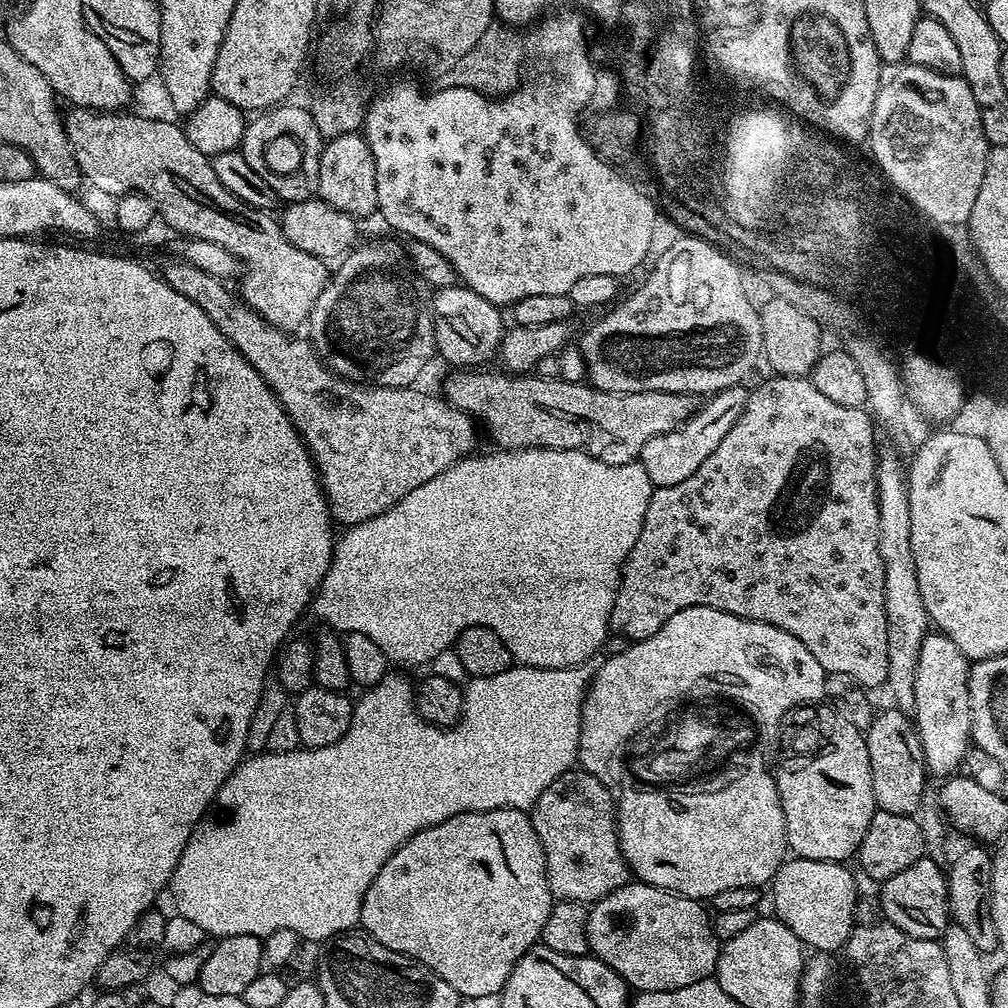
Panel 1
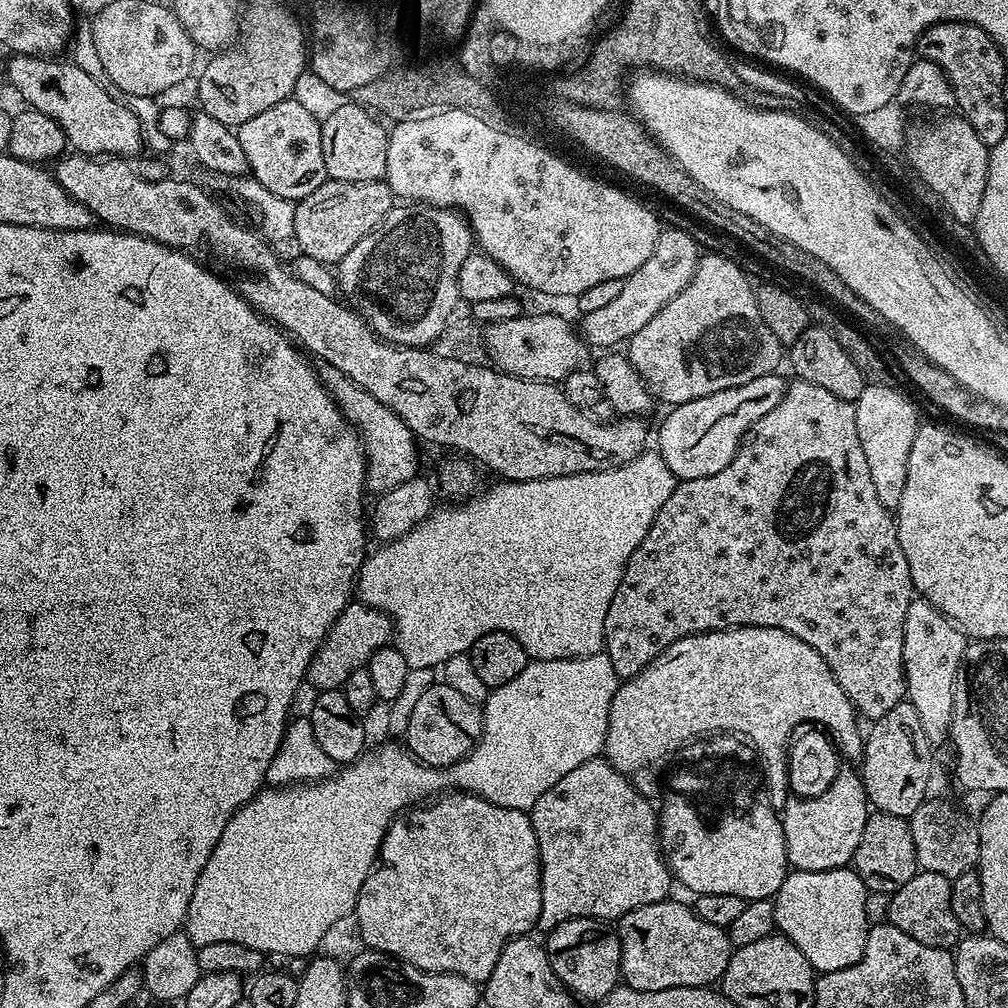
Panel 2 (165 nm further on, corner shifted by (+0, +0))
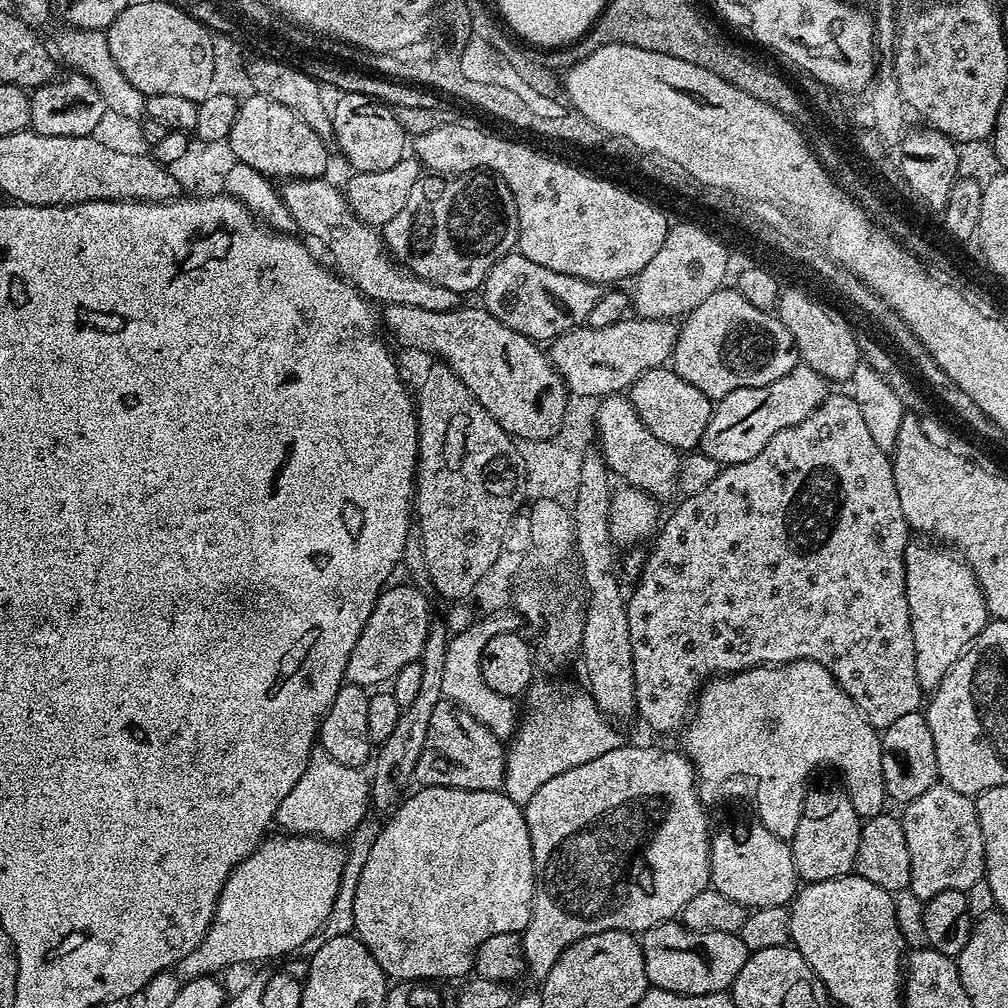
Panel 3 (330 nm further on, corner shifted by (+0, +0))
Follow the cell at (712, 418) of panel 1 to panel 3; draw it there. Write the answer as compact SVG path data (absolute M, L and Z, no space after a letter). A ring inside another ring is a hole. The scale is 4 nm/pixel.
M797 363L796 368L790 370L790 374L778 378L778 382L770 382L757 388L734 390L734 394L726 394L721 400L715 401L712 417L709 418L709 424L698 445L699 451L717 460L721 466L746 462L746 458L754 458L754 454L762 451L762 446L766 446L766 442L770 442L770 438L774 438L778 430L792 428L805 420L829 395L829 381L824 380L818 370L810 370L810 366L801 363Z

